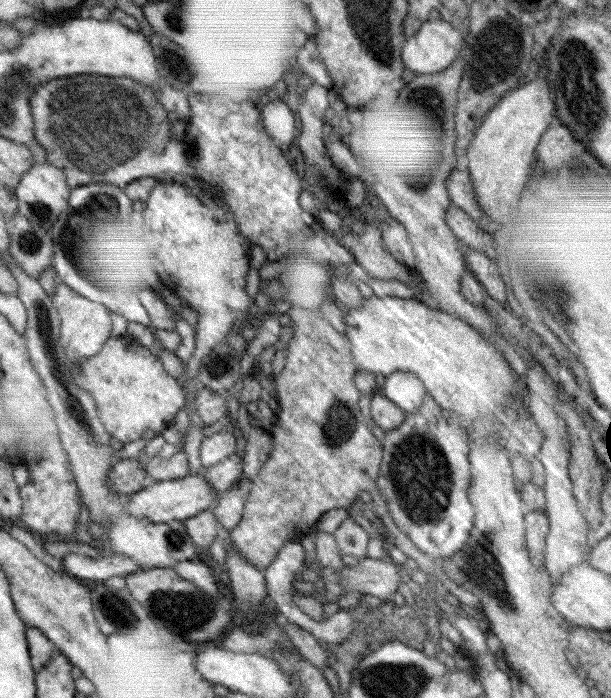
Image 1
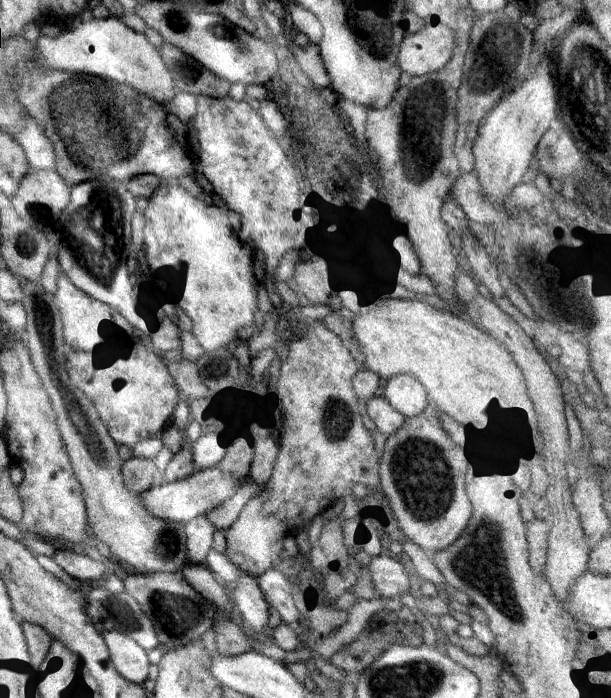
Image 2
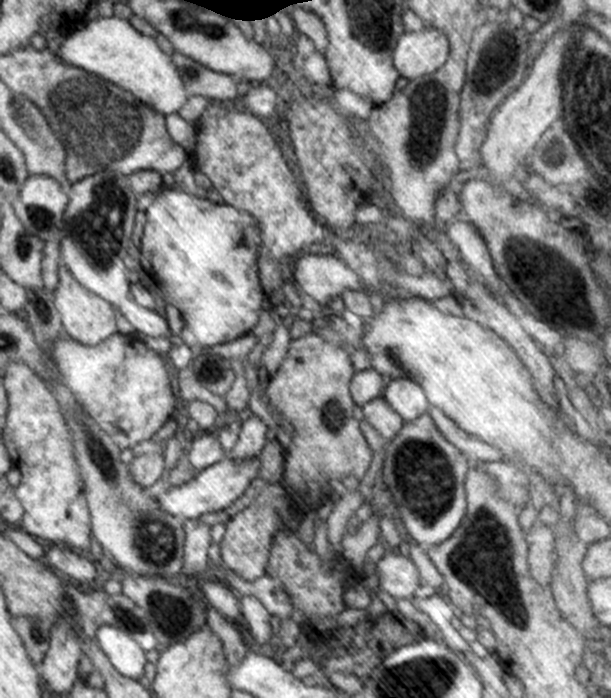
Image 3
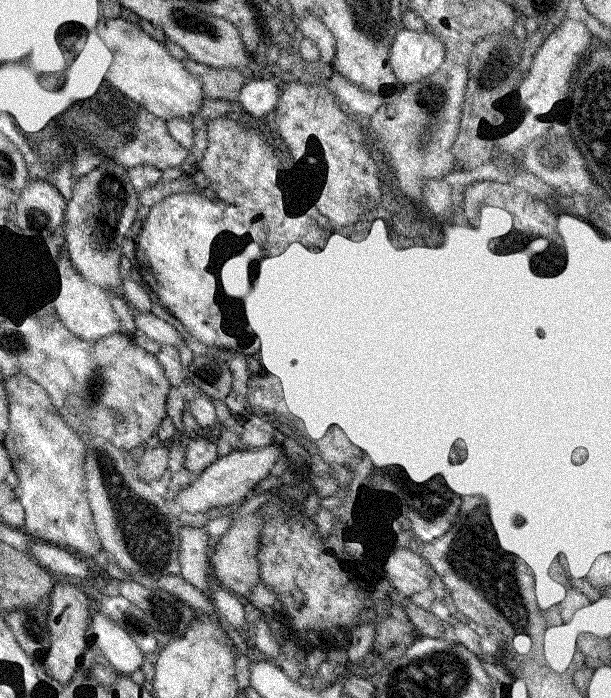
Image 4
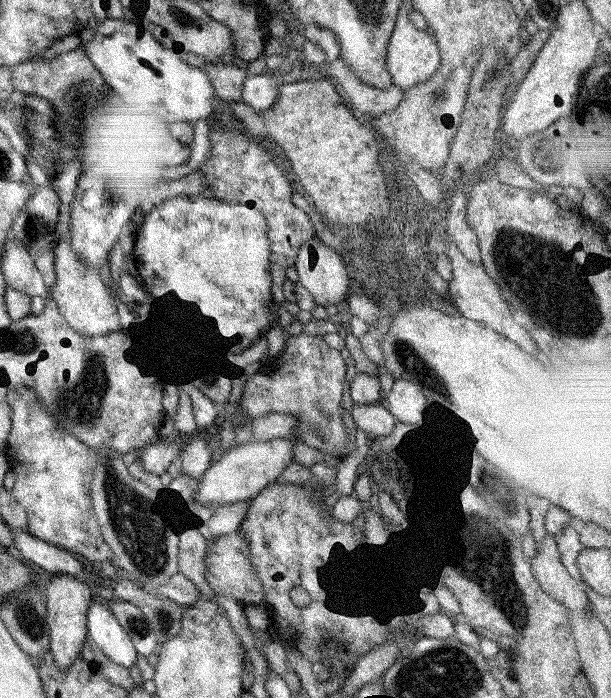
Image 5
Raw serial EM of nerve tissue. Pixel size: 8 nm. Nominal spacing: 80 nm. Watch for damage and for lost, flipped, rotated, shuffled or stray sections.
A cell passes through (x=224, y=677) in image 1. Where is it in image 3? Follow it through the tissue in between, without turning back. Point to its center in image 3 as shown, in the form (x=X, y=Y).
(x=268, y=681)

